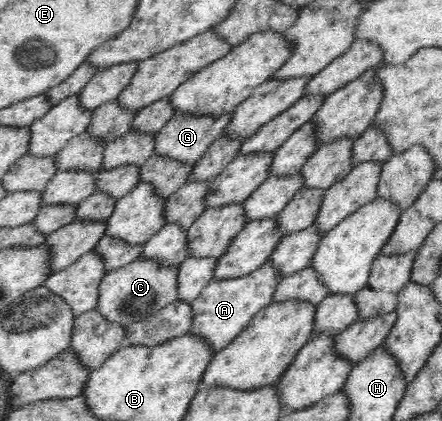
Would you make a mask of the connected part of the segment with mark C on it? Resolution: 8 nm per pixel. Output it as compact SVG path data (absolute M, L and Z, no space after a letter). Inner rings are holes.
M137 258L104 275L95 309L108 320L126 327L136 324L177 300L177 273L177 265L165 264L163 260Z

